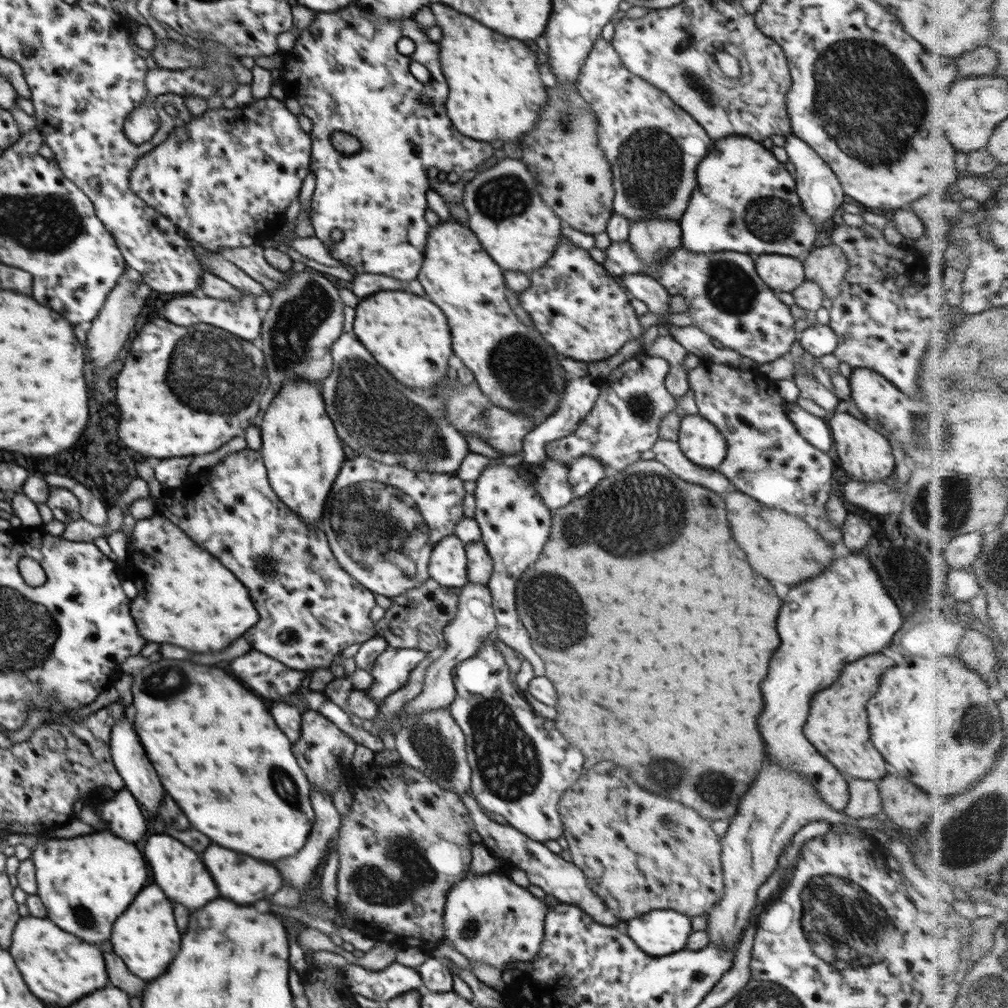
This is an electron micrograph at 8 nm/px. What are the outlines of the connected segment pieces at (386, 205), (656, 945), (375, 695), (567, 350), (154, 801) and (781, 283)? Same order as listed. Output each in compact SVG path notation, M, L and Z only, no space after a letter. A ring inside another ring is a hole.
M350 6L350 8L344 8L342 12L316 12L312 24L305 28L300 33L300 36L296 39L294 46L289 51L284 51L283 65L279 68L284 72L284 79L278 83L282 86L284 94L287 98L295 98L300 104L302 114L307 118L310 118L312 129L308 132L311 138L311 158L310 158L310 171L314 171L316 175L316 187L312 195L311 200L311 224L314 226L314 235L316 235L326 246L330 244L328 248L329 253L339 261L342 261L349 266L352 266L356 272L368 272L368 274L392 276L396 280L404 280L404 282L410 282L418 276L420 272L420 266L422 266L422 260L424 260L424 254L426 250L426 241L431 230L430 225L426 222L425 212L428 208L426 203L426 192L431 189L430 182L427 177L429 168L438 168L441 172L456 172L461 175L466 170L480 169L483 162L494 156L495 150L490 146L489 142L480 142L468 138L458 132L456 127L452 125L452 121L447 114L446 102L448 99L448 82L440 70L440 60L438 60L438 46L436 42L429 39L429 36L425 33L423 27L420 27L413 18L397 18L396 20L389 20L389 18L378 18L374 16L369 10L364 12L360 10L358 6ZM400 38L410 38L415 44L415 50L410 55L404 55L398 53L396 44ZM412 62L420 62L426 66L430 73L430 79L428 83L423 84L421 81L415 79L410 73L410 64ZM423 98L428 98L428 102L424 104ZM333 132L346 132L355 136L362 144L362 148L355 154L342 154L337 152L330 142L330 136ZM332 230L340 230L342 232L342 239L339 241L332 241L330 234Z
M653 910L622 925L623 931L650 956L686 950L692 934L690 917L675 910Z
M390 648L381 652L373 662L369 673L374 678L372 686L366 691L378 708L386 697L400 690L409 679L410 673L426 657L428 652L417 648Z
M561 236L558 246L555 248L552 256L544 263L544 266L541 266L539 269L530 271L528 273L530 279L530 286L518 293L518 300L520 301L520 306L526 310L530 315L530 318L533 320L534 327L539 333L544 337L547 343L550 343L554 350L558 352L561 356L576 360L582 363L594 363L599 361L606 361L606 359L611 358L614 354L618 354L618 350L630 342L630 340L636 340L644 335L646 331L641 325L639 320L639 315L635 312L634 307L631 303L631 297L627 289L620 287L610 275L608 275L607 270L602 266L602 264L594 261L587 250L582 249L574 245L568 238Z
M128 717L120 719L114 726L111 732L111 757L117 770L117 773L123 778L125 787L132 793L138 804L145 810L150 812L149 819L159 821L158 806L162 802L162 798L166 796L164 794L164 788L152 768L152 763L148 760L144 747L142 746L141 740L134 730L133 721L129 720Z
M764 253L755 254L758 276L779 292L792 292L806 281L803 261L794 257Z

